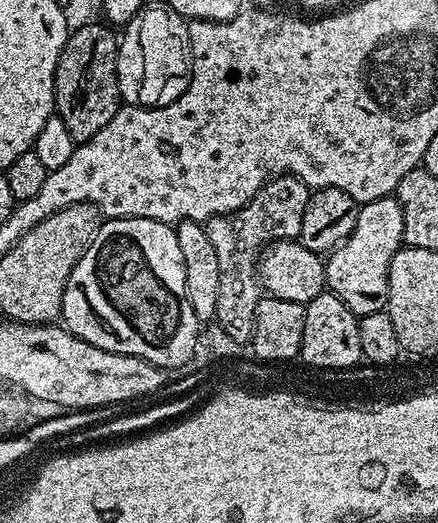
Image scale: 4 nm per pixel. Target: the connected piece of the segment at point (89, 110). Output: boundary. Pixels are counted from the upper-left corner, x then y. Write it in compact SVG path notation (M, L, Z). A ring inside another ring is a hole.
M94 22L82 29L70 31L59 54L53 75L55 112L63 118L71 138L77 144L87 142L115 118L122 98L117 85L117 50L119 36L112 27Z

